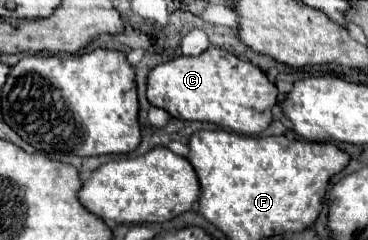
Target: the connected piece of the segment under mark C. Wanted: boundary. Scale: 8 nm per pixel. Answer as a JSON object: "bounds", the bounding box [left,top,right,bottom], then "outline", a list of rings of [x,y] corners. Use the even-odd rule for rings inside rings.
{"bounds":[147,46,277,136],"outline":[[[211,46],[199,56],[179,56],[155,66],[149,72],[149,80],[147,80],[147,100],[157,108],[167,110],[173,118],[199,120],[199,122],[207,120],[211,124],[233,130],[237,134],[253,136],[253,134],[261,134],[271,124],[273,120],[271,110],[277,104],[277,88],[259,66],[239,60],[233,54]]]}

